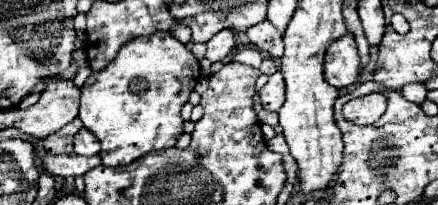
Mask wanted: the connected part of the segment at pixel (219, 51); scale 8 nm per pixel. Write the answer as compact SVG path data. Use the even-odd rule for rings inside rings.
M219 31L217 37L213 37L209 43L207 43L207 59L211 63L217 63L217 61L223 61L235 47L235 35L231 31Z

